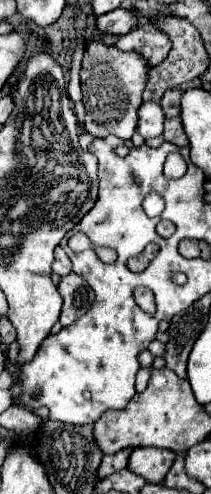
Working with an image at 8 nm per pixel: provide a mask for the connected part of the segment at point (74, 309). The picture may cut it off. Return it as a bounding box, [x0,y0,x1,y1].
[59,272,93,326]

